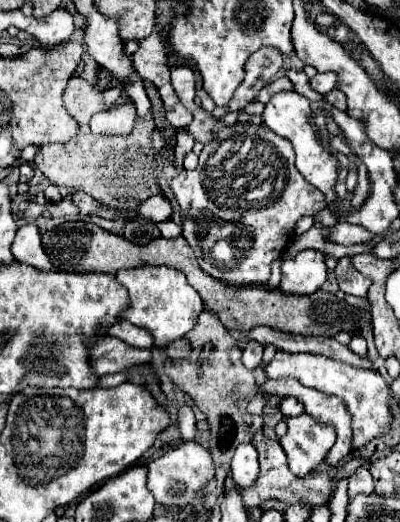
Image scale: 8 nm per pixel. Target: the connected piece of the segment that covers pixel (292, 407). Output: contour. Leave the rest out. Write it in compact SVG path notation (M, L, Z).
M287 397L281 405L279 405L279 409L281 409L281 413L285 415L285 417L295 417L295 415L301 415L305 409L303 409L303 403L301 401L297 401L295 397Z

